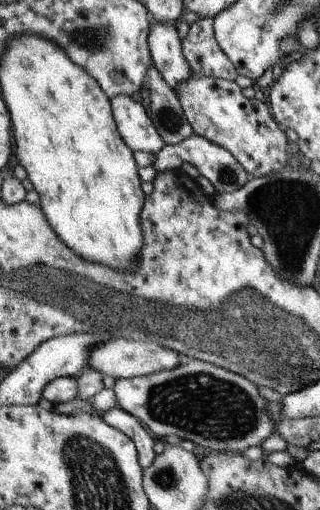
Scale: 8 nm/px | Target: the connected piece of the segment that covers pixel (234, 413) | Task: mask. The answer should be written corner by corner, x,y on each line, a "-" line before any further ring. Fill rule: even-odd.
195,358
185,360
175,369
163,370
153,375
127,379
117,377
112,391
115,393
118,407
140,419
155,439
160,437
176,441
189,439
201,447
218,452
241,454
249,447
261,445
276,431
273,420
267,413
268,400
259,393
257,382
252,381
246,374
232,372
221,365

